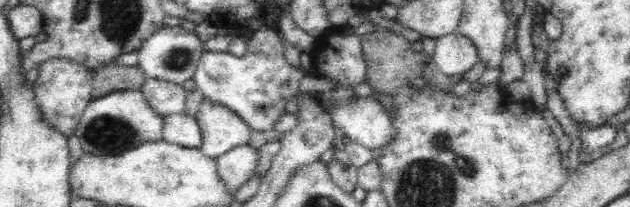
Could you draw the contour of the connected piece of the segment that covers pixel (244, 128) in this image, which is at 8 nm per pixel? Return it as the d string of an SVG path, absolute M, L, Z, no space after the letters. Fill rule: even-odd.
M204 97L195 116L202 130L203 155L218 158L233 147L248 144L253 129L234 111Z

